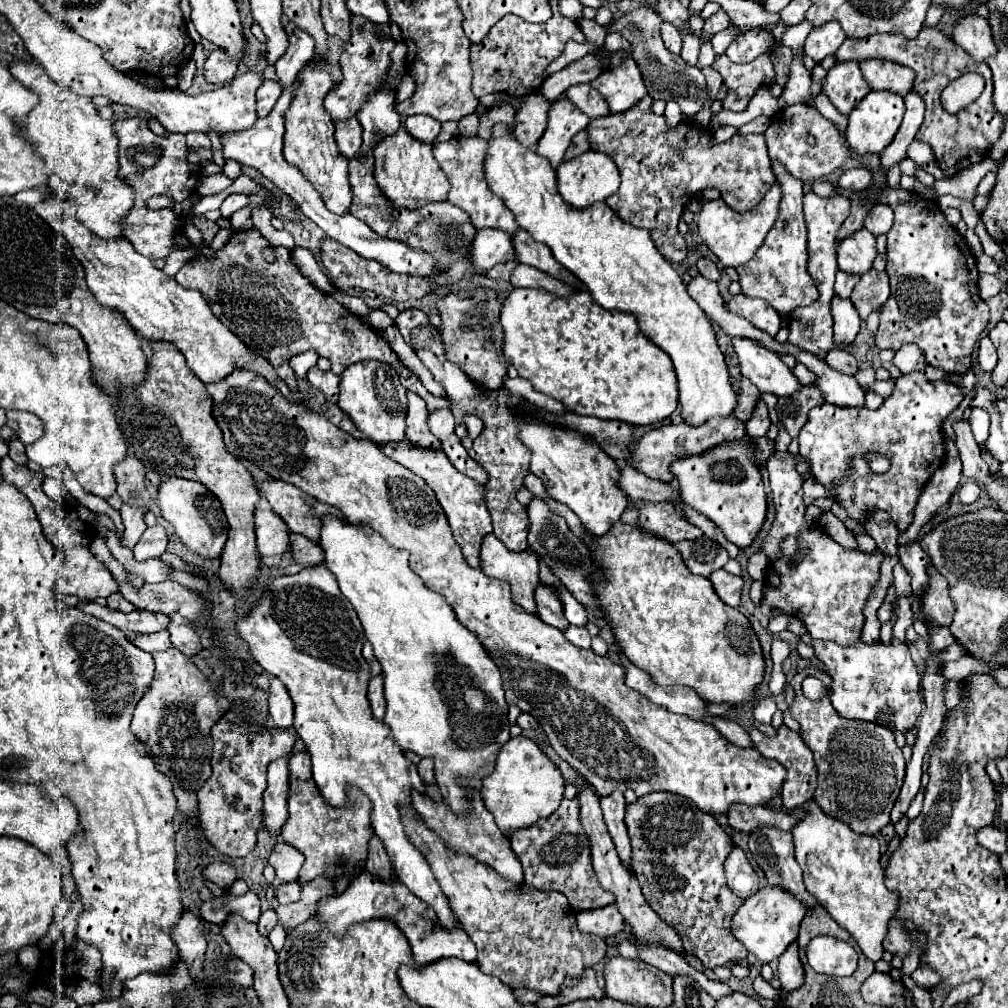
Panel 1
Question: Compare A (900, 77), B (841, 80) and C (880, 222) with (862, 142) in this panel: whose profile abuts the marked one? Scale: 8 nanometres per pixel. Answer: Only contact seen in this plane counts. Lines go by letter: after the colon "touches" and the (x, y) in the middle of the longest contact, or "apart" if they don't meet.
A: touches (890, 90)
B: touches (859, 102)
C: apart

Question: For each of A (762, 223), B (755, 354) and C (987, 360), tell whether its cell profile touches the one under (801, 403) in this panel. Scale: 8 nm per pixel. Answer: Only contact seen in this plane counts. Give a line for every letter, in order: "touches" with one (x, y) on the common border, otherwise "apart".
A: apart
B: touches (790, 393)
C: apart

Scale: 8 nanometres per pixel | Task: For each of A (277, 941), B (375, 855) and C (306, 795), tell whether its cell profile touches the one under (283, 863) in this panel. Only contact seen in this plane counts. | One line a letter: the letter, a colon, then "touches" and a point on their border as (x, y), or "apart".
A: apart
B: apart
C: touches (299, 851)

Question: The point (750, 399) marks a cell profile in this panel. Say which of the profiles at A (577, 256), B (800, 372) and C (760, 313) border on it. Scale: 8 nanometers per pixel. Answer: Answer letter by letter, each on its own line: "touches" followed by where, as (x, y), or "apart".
A: touches (735, 404)
B: apart
C: apart

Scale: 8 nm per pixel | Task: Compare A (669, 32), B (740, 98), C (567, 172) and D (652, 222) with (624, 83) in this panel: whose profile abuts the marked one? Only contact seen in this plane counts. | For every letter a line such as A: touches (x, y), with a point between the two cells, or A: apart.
A: apart
B: apart
C: apart
D: touches (630, 107)

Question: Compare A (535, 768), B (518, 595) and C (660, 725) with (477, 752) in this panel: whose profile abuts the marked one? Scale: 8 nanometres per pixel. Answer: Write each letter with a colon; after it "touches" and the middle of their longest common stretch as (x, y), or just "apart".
A: touches (494, 763)
B: apart
C: touches (441, 595)

